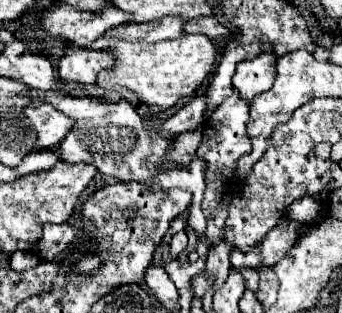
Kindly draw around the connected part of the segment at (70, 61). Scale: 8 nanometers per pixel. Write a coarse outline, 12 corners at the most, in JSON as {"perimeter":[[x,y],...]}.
{"perimeter":[[71,46],[59,60],[61,82],[93,84],[115,64],[107,50]]}

